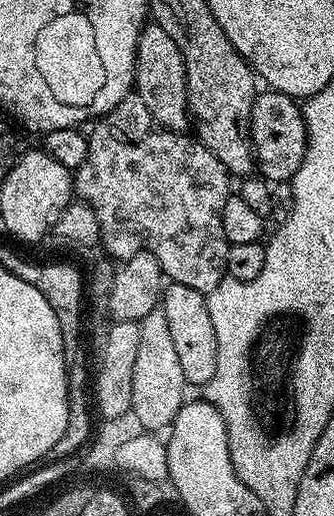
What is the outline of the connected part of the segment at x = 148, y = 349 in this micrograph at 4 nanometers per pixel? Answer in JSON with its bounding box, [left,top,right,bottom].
[130,307,189,425]

